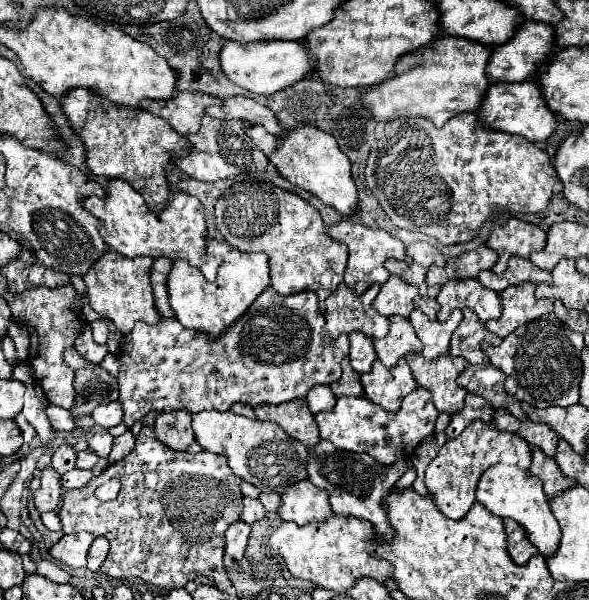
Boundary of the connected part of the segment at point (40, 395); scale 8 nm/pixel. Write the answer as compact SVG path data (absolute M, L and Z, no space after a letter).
M38 383L28 385L26 393L24 393L24 409L22 409L22 413L28 419L28 423L34 425L34 429L36 429L38 437L42 439L42 443L48 445L50 441L54 441L54 435L50 431L52 425L50 425L50 421L46 417L46 411L44 411L46 405L48 403L46 403L42 387L38 387Z

